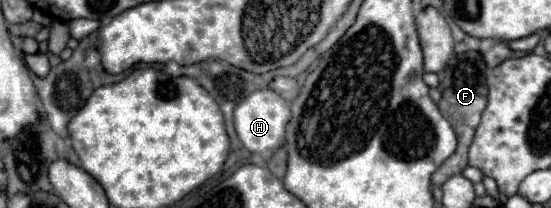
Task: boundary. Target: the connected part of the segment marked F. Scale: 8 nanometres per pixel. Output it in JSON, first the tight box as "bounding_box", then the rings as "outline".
{"bounding_box":[432,52,488,186],"outline":[[[464,52],[464,54],[456,54],[446,72],[444,72],[444,80],[446,86],[444,86],[444,92],[442,92],[442,98],[438,102],[438,108],[440,112],[448,118],[448,122],[452,124],[456,136],[458,136],[458,148],[456,152],[432,174],[432,184],[434,186],[442,186],[450,176],[456,176],[460,174],[466,166],[468,166],[468,148],[474,140],[474,134],[476,134],[476,128],[480,124],[480,114],[484,112],[486,108],[486,94],[488,94],[488,86],[486,86],[486,72],[488,72],[488,66],[482,58],[480,52]]]}

